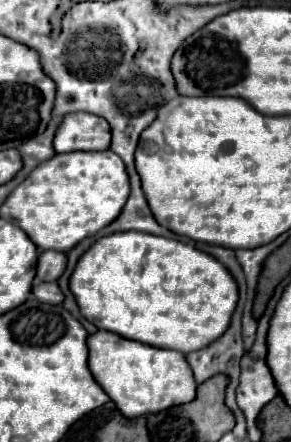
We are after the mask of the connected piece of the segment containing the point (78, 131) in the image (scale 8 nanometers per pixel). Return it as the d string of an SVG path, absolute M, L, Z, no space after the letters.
M69 113L55 135L55 151L105 151L111 145L111 127L103 117L89 113Z

